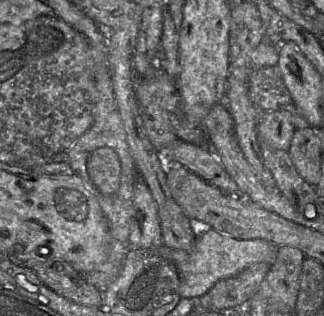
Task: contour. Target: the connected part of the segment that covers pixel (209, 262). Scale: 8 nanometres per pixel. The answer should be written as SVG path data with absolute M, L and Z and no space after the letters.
M210 227L196 236L194 248L188 253L187 259L175 264L180 279L180 295L182 298L198 299L218 281L235 276L253 264L267 262L272 265L276 258L277 248L263 239L232 238Z

